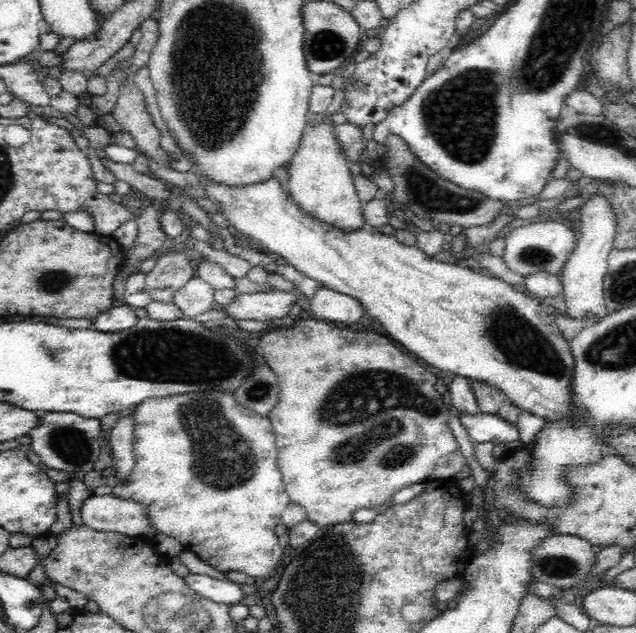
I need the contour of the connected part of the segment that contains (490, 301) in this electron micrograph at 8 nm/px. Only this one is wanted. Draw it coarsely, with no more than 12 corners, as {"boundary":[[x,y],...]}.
{"boundary":[[275,176],[205,198],[356,298],[409,352],[543,420],[573,414],[543,301],[396,236],[345,233]]}

